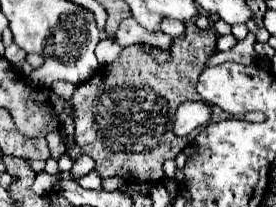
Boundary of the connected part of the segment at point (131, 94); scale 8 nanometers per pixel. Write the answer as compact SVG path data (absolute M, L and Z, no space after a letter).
M194 22L186 24L186 34L182 38L174 40L174 46L170 48L172 60L168 64L156 64L142 46L126 46L120 56L106 66L100 66L100 70L88 80L76 86L72 108L74 108L74 124L76 124L76 144L82 148L84 154L92 156L96 160L96 172L102 178L108 176L120 176L126 184L136 182L148 182L148 184L160 184L164 178L162 164L168 158L176 158L180 150L184 150L192 138L180 138L172 132L174 126L174 110L180 102L186 100L200 100L200 94L196 92L196 82L200 74L206 68L206 60L218 52L216 48L218 34L214 30L200 30Z

